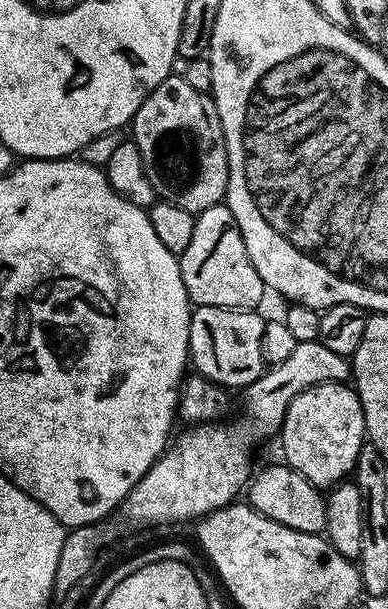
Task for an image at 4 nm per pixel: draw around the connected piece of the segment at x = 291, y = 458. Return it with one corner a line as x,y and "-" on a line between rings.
345,382
309,387
288,405
281,439
285,466
300,473
314,487
329,489
343,482
353,472
360,449
367,442
364,409
358,392

